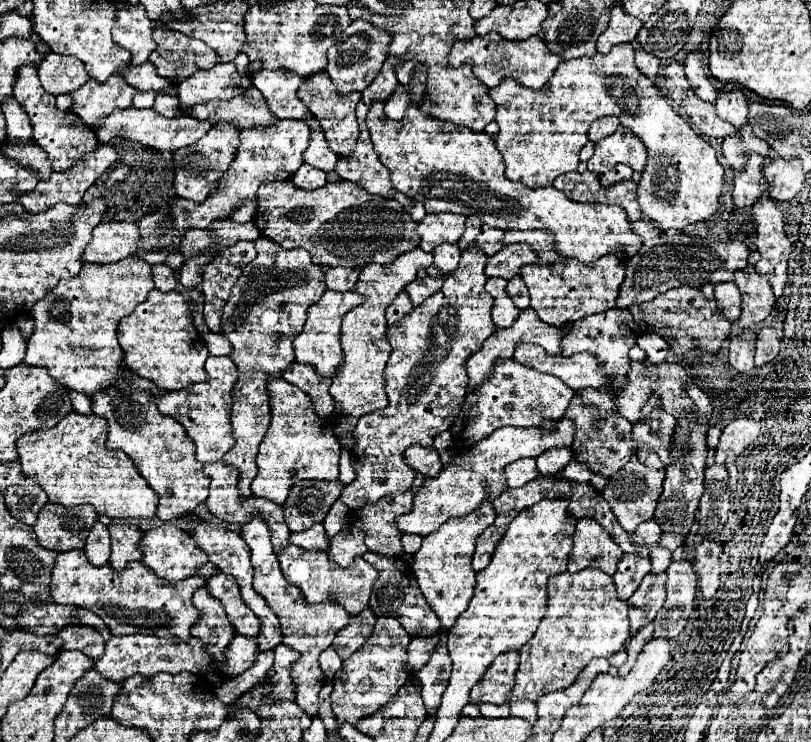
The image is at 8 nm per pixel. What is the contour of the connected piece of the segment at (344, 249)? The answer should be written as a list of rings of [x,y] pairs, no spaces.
[[[291,180],[263,184],[257,192],[259,210],[255,224],[261,236],[283,248],[305,248],[319,266],[363,268],[365,264],[391,264],[397,256],[419,246],[417,222],[391,198],[365,192],[357,182],[339,180],[305,192],[291,186]]]

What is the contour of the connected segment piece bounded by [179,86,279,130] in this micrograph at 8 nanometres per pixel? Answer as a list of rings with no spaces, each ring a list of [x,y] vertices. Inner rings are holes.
[[[255,86],[247,88],[245,94],[231,98],[231,100],[221,100],[221,102],[205,102],[197,104],[191,108],[179,108],[181,114],[193,116],[197,120],[209,120],[211,124],[217,122],[235,122],[239,128],[249,128],[249,126],[263,126],[271,122],[279,122],[271,118],[271,112],[267,110],[267,102],[263,102],[263,96]]]

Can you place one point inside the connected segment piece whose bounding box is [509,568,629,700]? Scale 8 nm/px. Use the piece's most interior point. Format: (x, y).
(585, 619)

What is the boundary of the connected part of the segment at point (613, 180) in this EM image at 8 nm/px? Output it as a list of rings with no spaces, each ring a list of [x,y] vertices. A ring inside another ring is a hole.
[[[621,164],[621,166],[615,166],[613,170],[605,172],[605,174],[601,176],[601,184],[607,188],[607,186],[613,186],[613,184],[617,184],[617,182],[631,180],[631,174],[633,174],[633,170],[631,170],[629,166]]]

